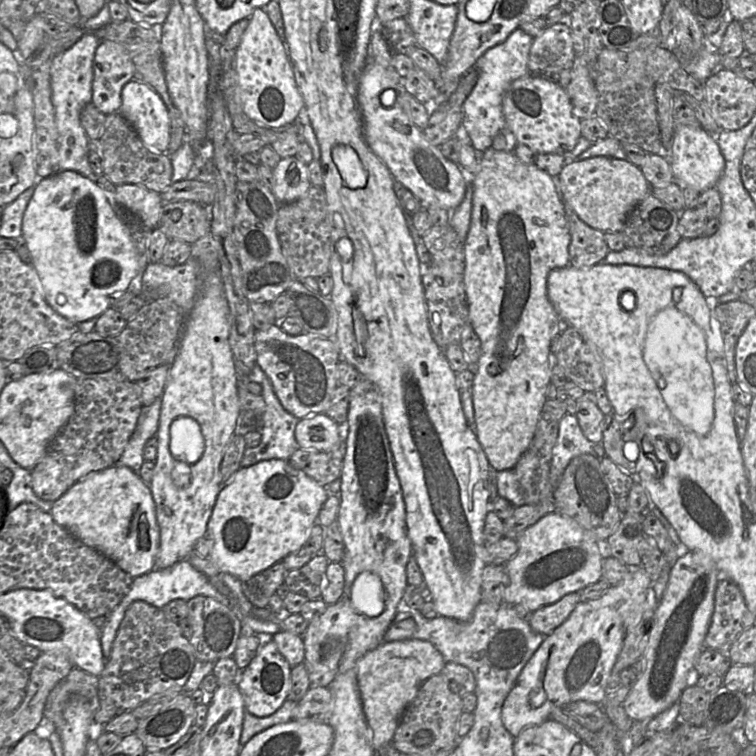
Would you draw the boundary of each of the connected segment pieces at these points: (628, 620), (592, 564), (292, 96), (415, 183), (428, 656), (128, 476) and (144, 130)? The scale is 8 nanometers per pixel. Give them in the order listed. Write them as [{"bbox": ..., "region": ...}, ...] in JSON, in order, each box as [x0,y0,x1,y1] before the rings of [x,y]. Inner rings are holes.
[{"bbox":[502,566,653,738],"region":[[[642,566],[631,568],[629,578],[610,587],[601,597],[580,601],[569,617],[552,633],[547,635],[521,671],[515,685],[502,707],[502,722],[509,733],[516,738],[522,730],[543,723],[558,707],[566,707],[575,701],[587,701],[604,705],[608,691],[608,679],[621,651],[626,630],[643,613],[647,593],[653,581]]]},{"bbox":[503,511,602,612],"region":[[[558,511],[544,515],[516,541],[517,553],[504,565],[509,577],[503,594],[507,605],[520,604],[535,612],[602,579],[601,543],[590,531]]]},{"bbox":[235,8,304,127],"region":[[[256,8],[235,49],[237,84],[235,93],[244,113],[260,126],[282,127],[298,119],[304,100],[296,83],[286,49],[269,16]]]},{"bbox":[358,60,469,211],"region":[[[374,60],[368,63],[362,73],[358,89],[358,103],[363,119],[363,135],[369,148],[381,159],[394,180],[400,182],[422,205],[438,206],[453,211],[462,202],[469,177],[460,166],[443,156],[440,148],[432,145],[409,118],[402,107],[402,92],[406,91],[403,78],[393,67],[383,67]],[[385,90],[396,91],[396,101],[391,107],[384,107],[381,95]]]},{"bbox":[358,639,444,751],"region":[[[419,639],[383,642],[358,661],[358,687],[375,751],[392,742],[400,719],[420,686],[428,678],[441,674],[444,665],[442,654],[430,642]]]},{"bbox":[50,465,160,578],"region":[[[114,465],[91,472],[53,502],[50,514],[58,525],[113,560],[132,578],[156,567],[160,544],[156,505],[149,485],[131,468]]]},{"bbox":[120,79,171,153],"region":[[[136,79],[126,83],[120,112],[146,146],[167,153],[171,120],[162,98],[152,87]]]}]

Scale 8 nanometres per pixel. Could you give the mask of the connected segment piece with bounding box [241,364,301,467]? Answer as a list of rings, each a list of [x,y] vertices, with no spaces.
[[[256,364],[251,371],[249,381],[261,385],[261,395],[266,403],[266,411],[261,417],[261,427],[259,427],[259,433],[262,437],[261,443],[255,448],[245,449],[241,461],[241,467],[249,467],[260,461],[270,459],[290,460],[293,453],[300,448],[295,437],[295,429],[301,419],[295,417],[284,409],[273,390],[270,379],[258,364]]]

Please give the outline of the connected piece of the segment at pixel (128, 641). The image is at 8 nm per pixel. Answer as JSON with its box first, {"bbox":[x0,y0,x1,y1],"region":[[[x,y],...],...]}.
{"bbox":[99,600,194,711],"region":[[[143,600],[133,602],[127,609],[113,643],[112,652],[99,679],[99,698],[110,698],[120,711],[134,708],[155,695],[172,691],[183,691],[194,664],[194,648],[186,639],[179,625],[170,620],[162,609]]]}

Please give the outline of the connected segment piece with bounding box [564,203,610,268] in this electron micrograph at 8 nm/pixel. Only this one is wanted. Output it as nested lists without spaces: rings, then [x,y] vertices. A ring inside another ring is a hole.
[[[564,203],[564,209],[571,236],[569,265],[588,268],[600,263],[610,251],[604,238],[605,232],[582,221],[569,204]]]

